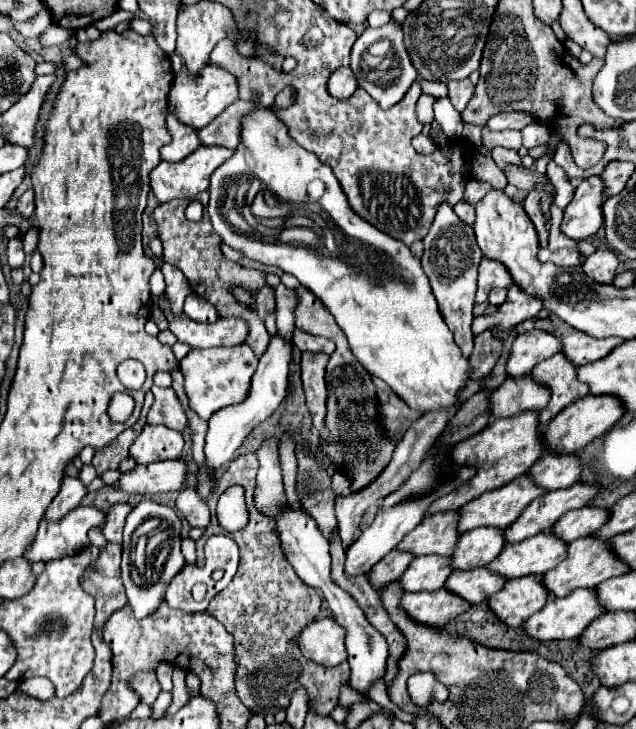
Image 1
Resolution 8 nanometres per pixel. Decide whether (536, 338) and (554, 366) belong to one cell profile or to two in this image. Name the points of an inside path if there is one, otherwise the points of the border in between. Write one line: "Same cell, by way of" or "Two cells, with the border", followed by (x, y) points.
Two cells, with the border (530, 373), (533, 367), (541, 361), (545, 361), (545, 359), (549, 359), (549, 357), (562, 352)

